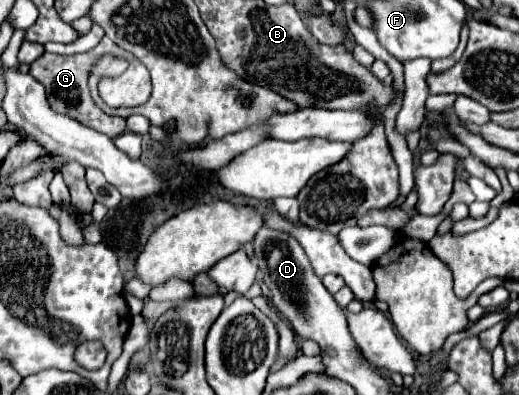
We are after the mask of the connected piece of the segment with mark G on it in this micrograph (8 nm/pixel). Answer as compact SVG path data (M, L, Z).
M107 36L89 52L85 54L73 54L73 56L61 56L61 54L49 54L45 52L43 56L39 56L31 66L29 66L29 74L41 82L47 90L47 100L49 104L65 114L65 116L71 116L75 120L79 120L81 124L97 130L97 132L103 132L107 134L109 138L117 138L119 134L125 132L125 118L119 118L119 116L107 116L95 102L93 98L89 96L89 86L87 86L87 80L89 80L89 72L91 68L97 64L99 58L103 58L105 54L109 56L115 56L115 58L127 58L129 54L125 50L121 50L115 42L111 42Z

